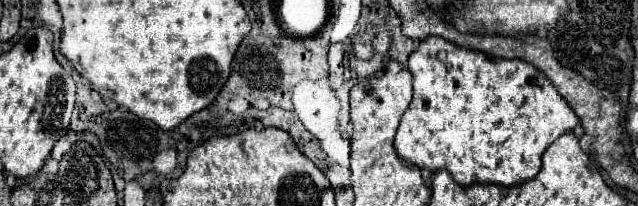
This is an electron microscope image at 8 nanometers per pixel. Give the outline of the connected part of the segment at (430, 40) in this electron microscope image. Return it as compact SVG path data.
M431 35L417 45L407 63L413 73L413 101L399 123L395 149L401 159L417 167L449 171L459 185L497 183L509 187L533 179L541 169L543 151L579 123L547 75L527 61L489 57Z

